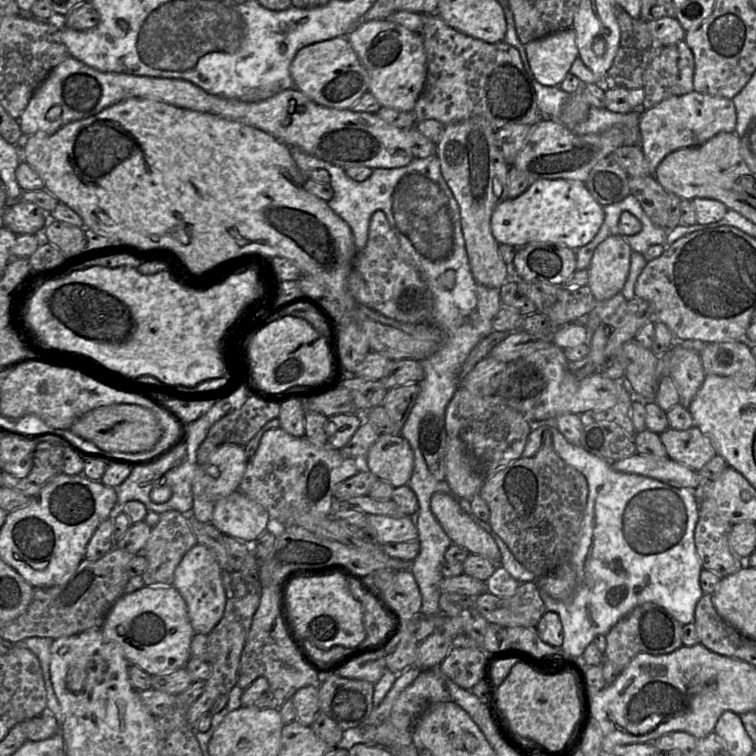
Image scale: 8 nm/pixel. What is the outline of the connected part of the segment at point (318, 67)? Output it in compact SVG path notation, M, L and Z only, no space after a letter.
M335 37L301 48L291 63L290 74L294 87L313 102L335 109L350 109L369 88L369 75L347 37Z

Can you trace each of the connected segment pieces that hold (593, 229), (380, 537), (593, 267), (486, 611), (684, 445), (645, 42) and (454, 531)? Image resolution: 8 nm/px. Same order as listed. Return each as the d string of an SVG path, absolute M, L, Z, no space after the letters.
M540 179L519 197L505 199L494 209L491 231L499 244L522 247L542 242L565 245L577 250L588 244L604 221L604 207L590 194L586 184L576 180Z
M367 514L366 518L373 529L377 544L409 542L418 538L414 520L409 516L391 517Z
M611 235L595 249L588 268L588 286L596 301L607 300L623 289L632 249L620 235Z
M536 582L519 583L516 592L509 598L500 598L484 591L474 600L479 613L491 624L501 627L536 627L547 611Z
M695 426L687 430L669 427L659 437L670 459L697 472L717 454L710 439Z
M619 15L619 26L619 48L604 78L602 89L643 88L643 76L648 65L665 46L651 36L647 21L642 18Z
M434 493L430 510L453 544L486 558L495 567L500 566L501 553L492 536L476 524L451 495Z

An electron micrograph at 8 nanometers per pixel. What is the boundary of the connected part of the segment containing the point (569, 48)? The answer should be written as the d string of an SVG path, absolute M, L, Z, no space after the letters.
M573 29L549 34L525 45L528 66L534 79L544 86L558 86L579 57Z

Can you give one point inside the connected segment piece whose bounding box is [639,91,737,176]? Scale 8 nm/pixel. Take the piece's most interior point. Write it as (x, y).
(688, 120)

